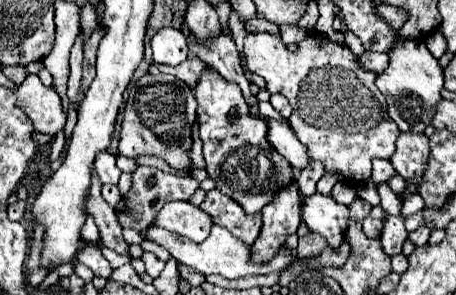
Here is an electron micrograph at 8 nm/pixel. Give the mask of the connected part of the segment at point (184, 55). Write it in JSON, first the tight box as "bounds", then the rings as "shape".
{"bounds":[152,27,188,65],"shape":[[[172,27],[160,29],[152,41],[152,57],[158,65],[180,65],[188,59],[188,41],[184,33]]]}

